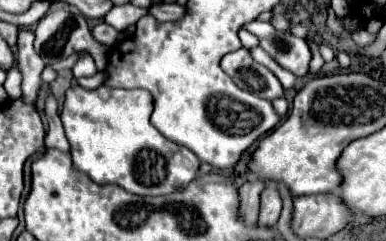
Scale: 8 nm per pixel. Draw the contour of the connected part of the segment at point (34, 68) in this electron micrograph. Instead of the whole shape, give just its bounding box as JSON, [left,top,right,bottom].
[18,29,46,105]

